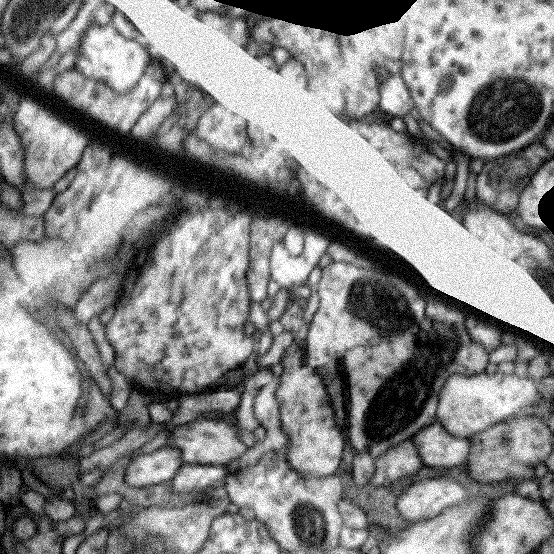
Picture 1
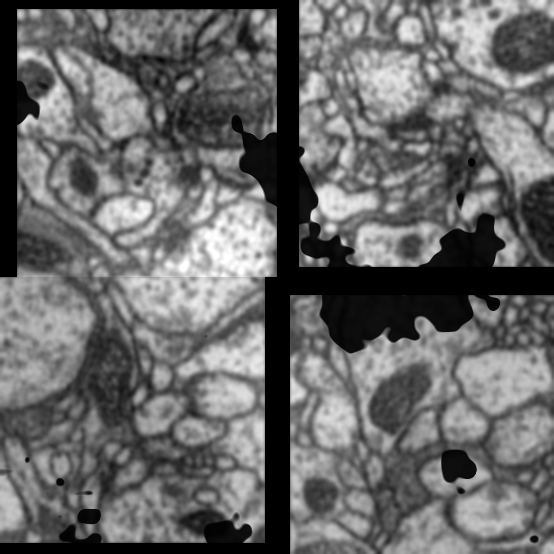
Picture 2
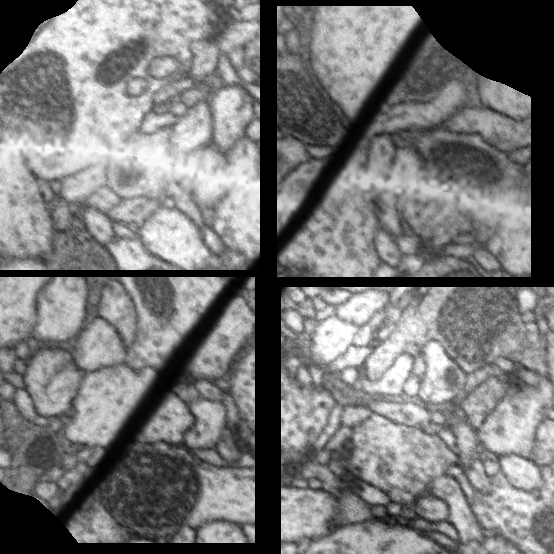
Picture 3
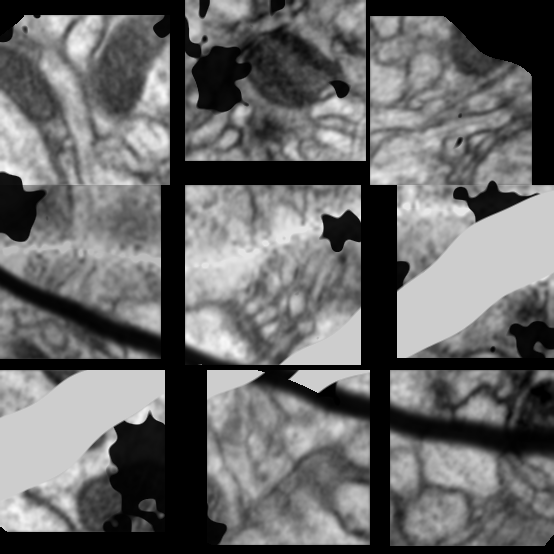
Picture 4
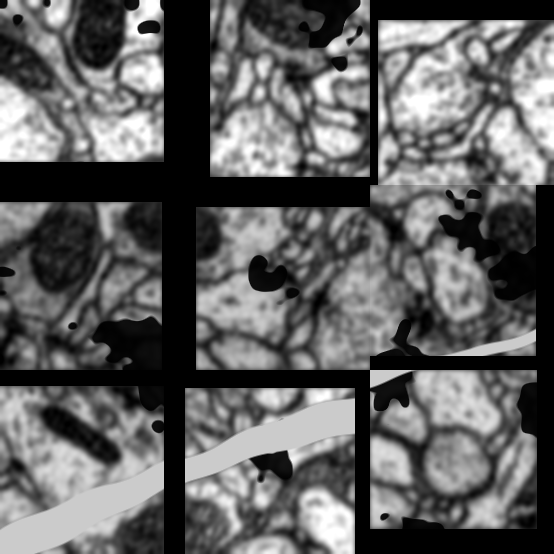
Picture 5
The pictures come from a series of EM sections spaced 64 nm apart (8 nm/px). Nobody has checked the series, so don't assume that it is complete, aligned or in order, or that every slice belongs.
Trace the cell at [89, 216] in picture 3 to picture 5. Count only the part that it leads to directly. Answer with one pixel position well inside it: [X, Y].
[267, 489]

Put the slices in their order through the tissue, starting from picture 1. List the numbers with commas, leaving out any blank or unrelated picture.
1, 2, 3, 4, 5

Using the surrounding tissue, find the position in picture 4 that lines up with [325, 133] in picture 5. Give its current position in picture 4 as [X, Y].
[276, 212]

